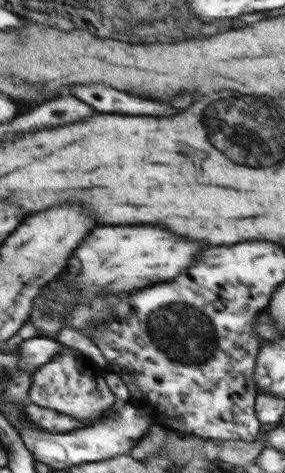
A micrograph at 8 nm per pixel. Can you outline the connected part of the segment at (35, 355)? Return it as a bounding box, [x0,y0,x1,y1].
[19,338,63,373]

